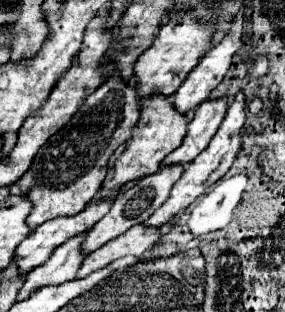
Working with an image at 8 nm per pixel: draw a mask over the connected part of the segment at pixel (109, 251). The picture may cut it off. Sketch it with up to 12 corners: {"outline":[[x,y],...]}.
{"outline":[[136,224],[90,252],[78,278],[122,258],[142,258],[172,228]]}

